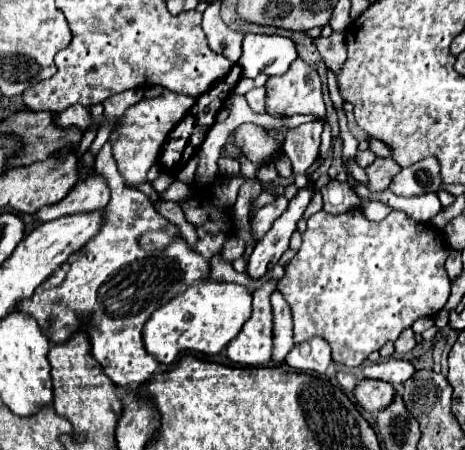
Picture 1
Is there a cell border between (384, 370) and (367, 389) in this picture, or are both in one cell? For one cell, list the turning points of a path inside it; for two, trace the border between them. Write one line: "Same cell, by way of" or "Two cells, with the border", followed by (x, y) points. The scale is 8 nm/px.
Two cells, with the border (360, 377), (377, 381), (389, 382), (393, 385)

